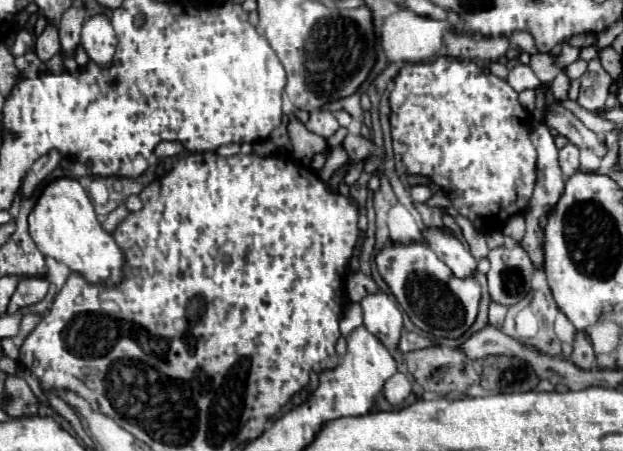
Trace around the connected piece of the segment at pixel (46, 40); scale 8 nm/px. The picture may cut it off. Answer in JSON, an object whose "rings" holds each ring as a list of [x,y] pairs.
{"rings":[[[47,25],[45,31],[43,31],[43,35],[37,37],[37,41],[35,41],[35,53],[37,53],[37,57],[39,57],[41,61],[47,63],[53,55],[59,53],[59,49],[61,49],[61,45],[59,45],[57,27]]]}

